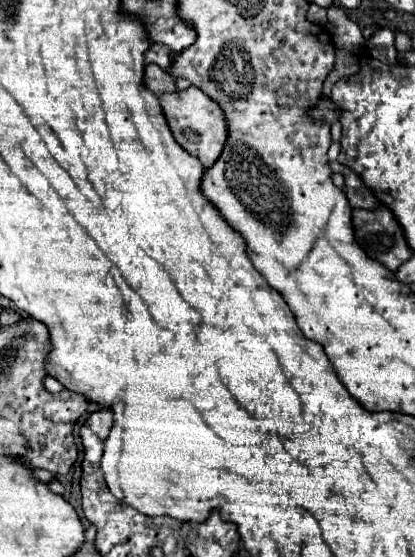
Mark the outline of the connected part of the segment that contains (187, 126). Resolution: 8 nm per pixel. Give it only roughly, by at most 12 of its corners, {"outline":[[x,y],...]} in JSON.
{"outline":[[195,86],[161,94],[175,140],[205,168],[227,142],[221,106]]}

